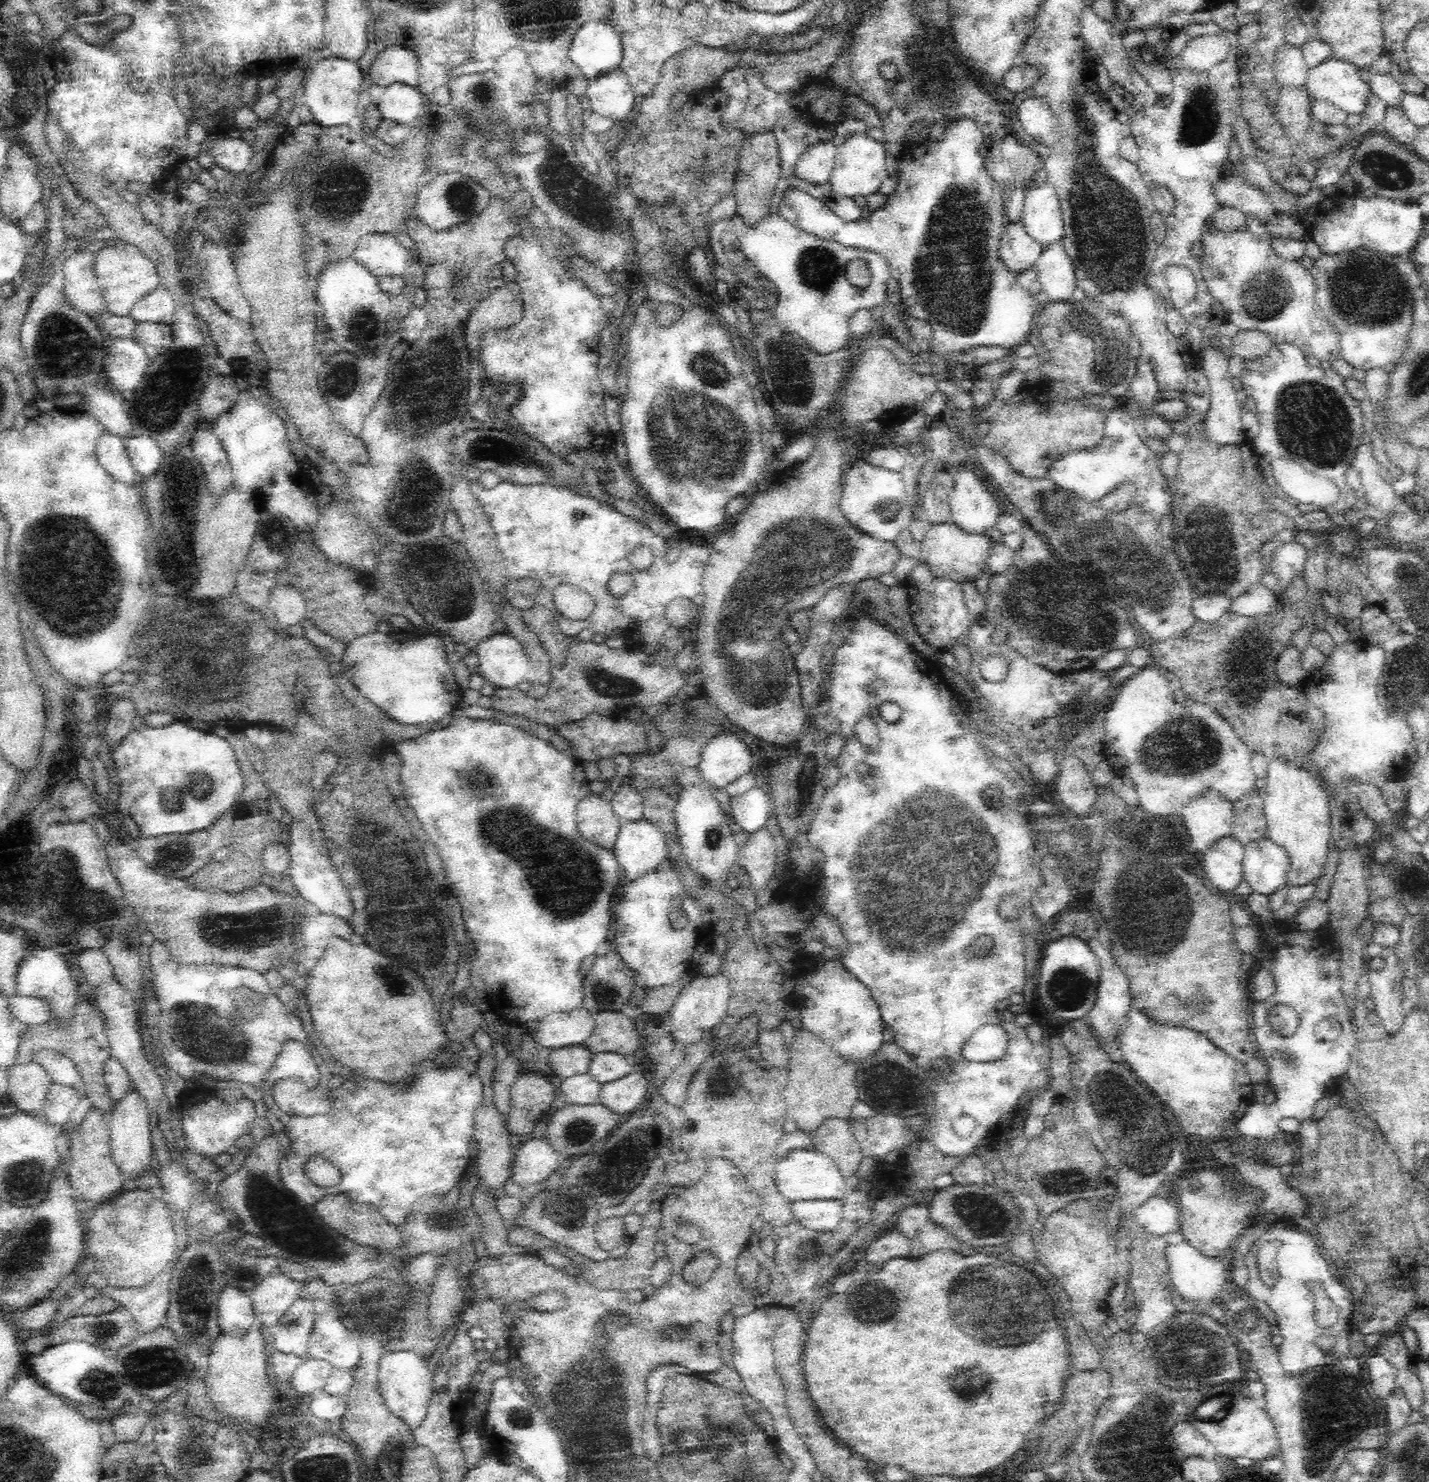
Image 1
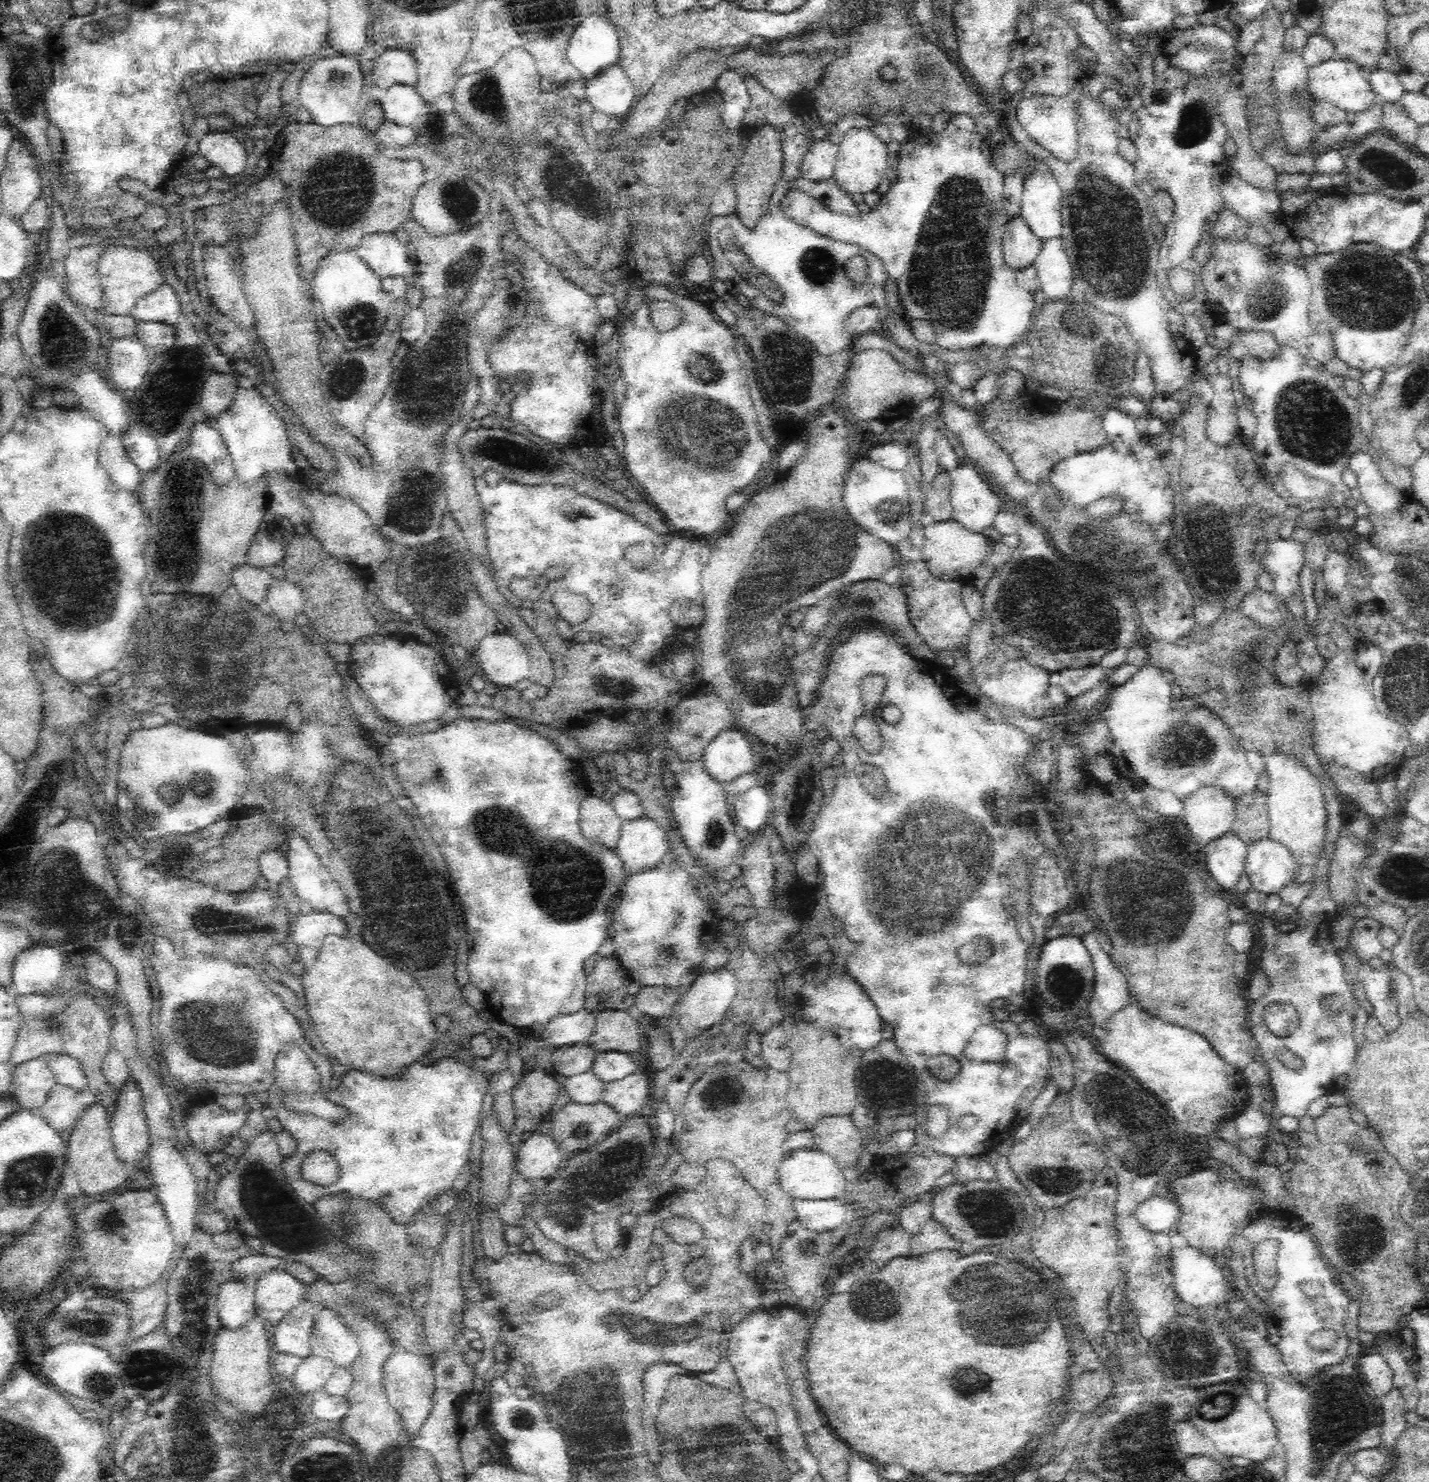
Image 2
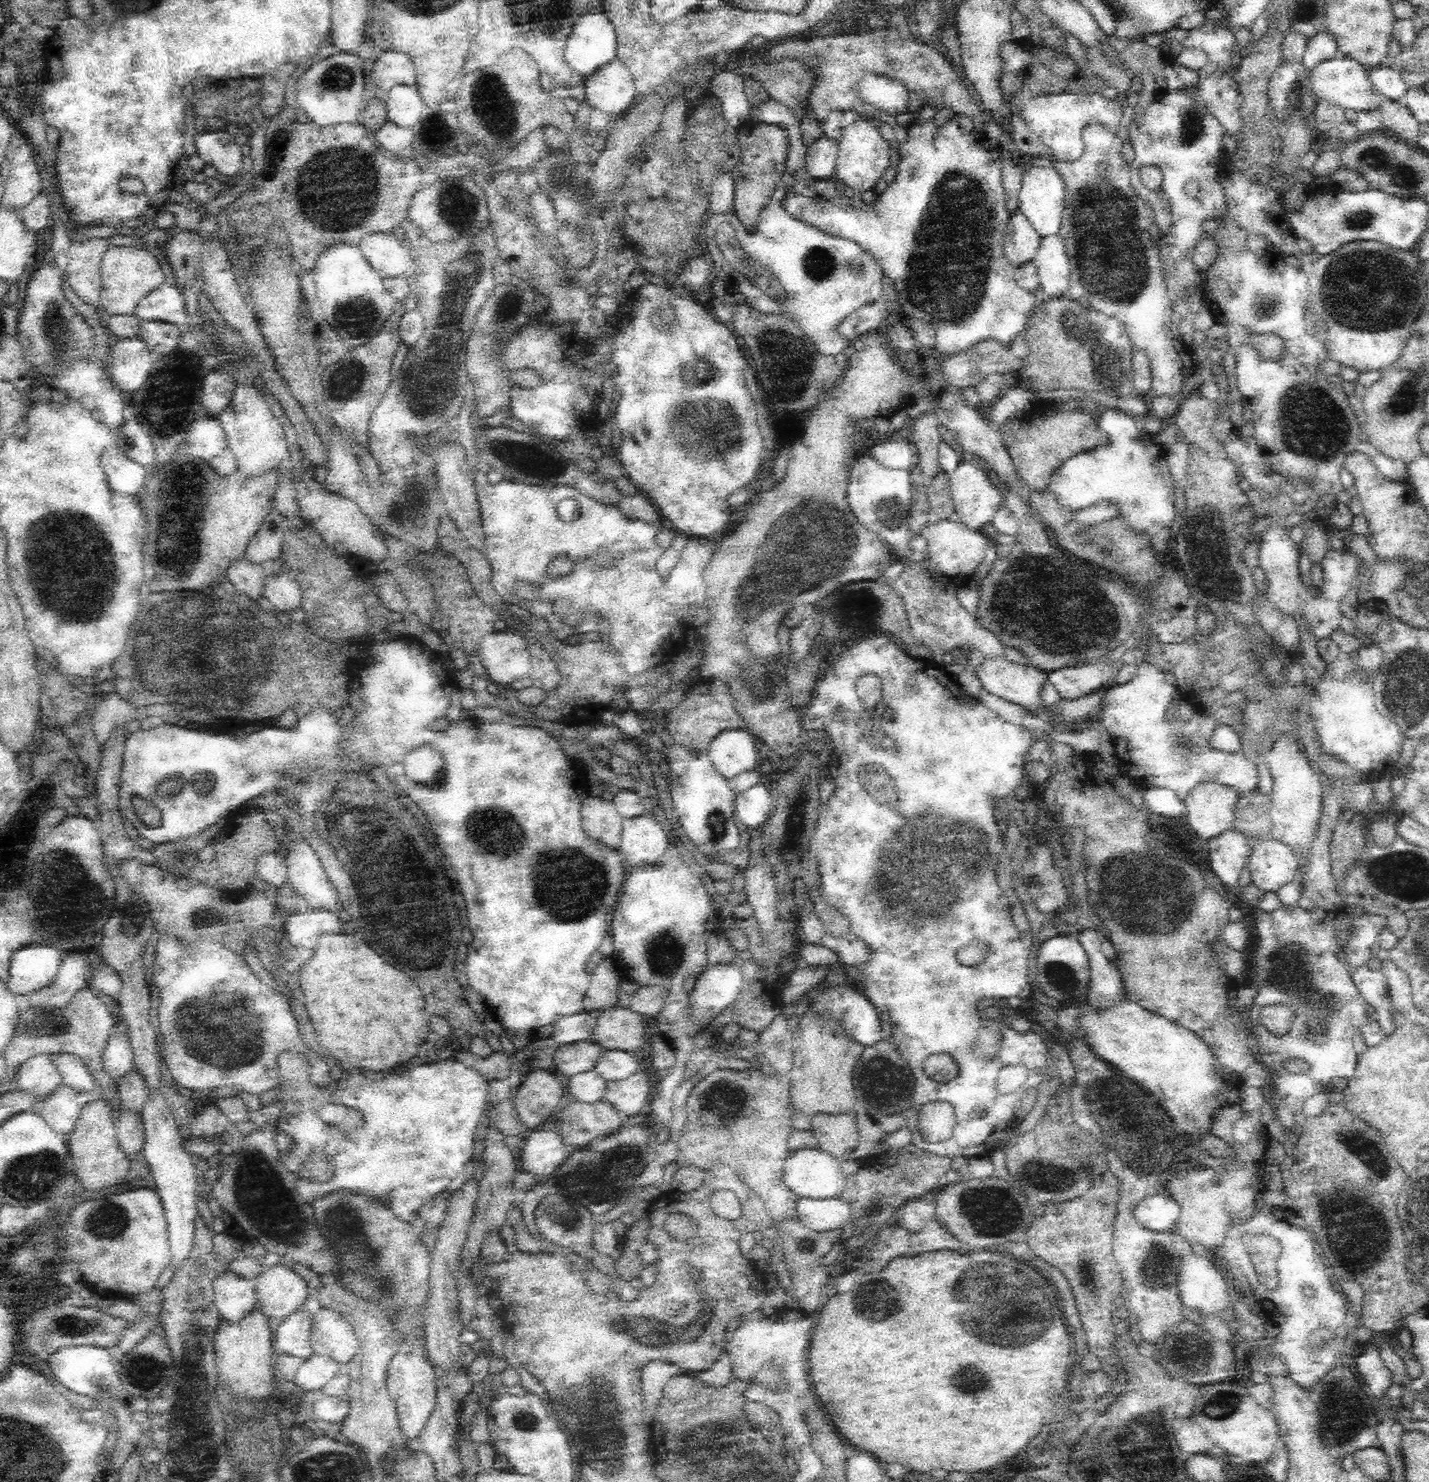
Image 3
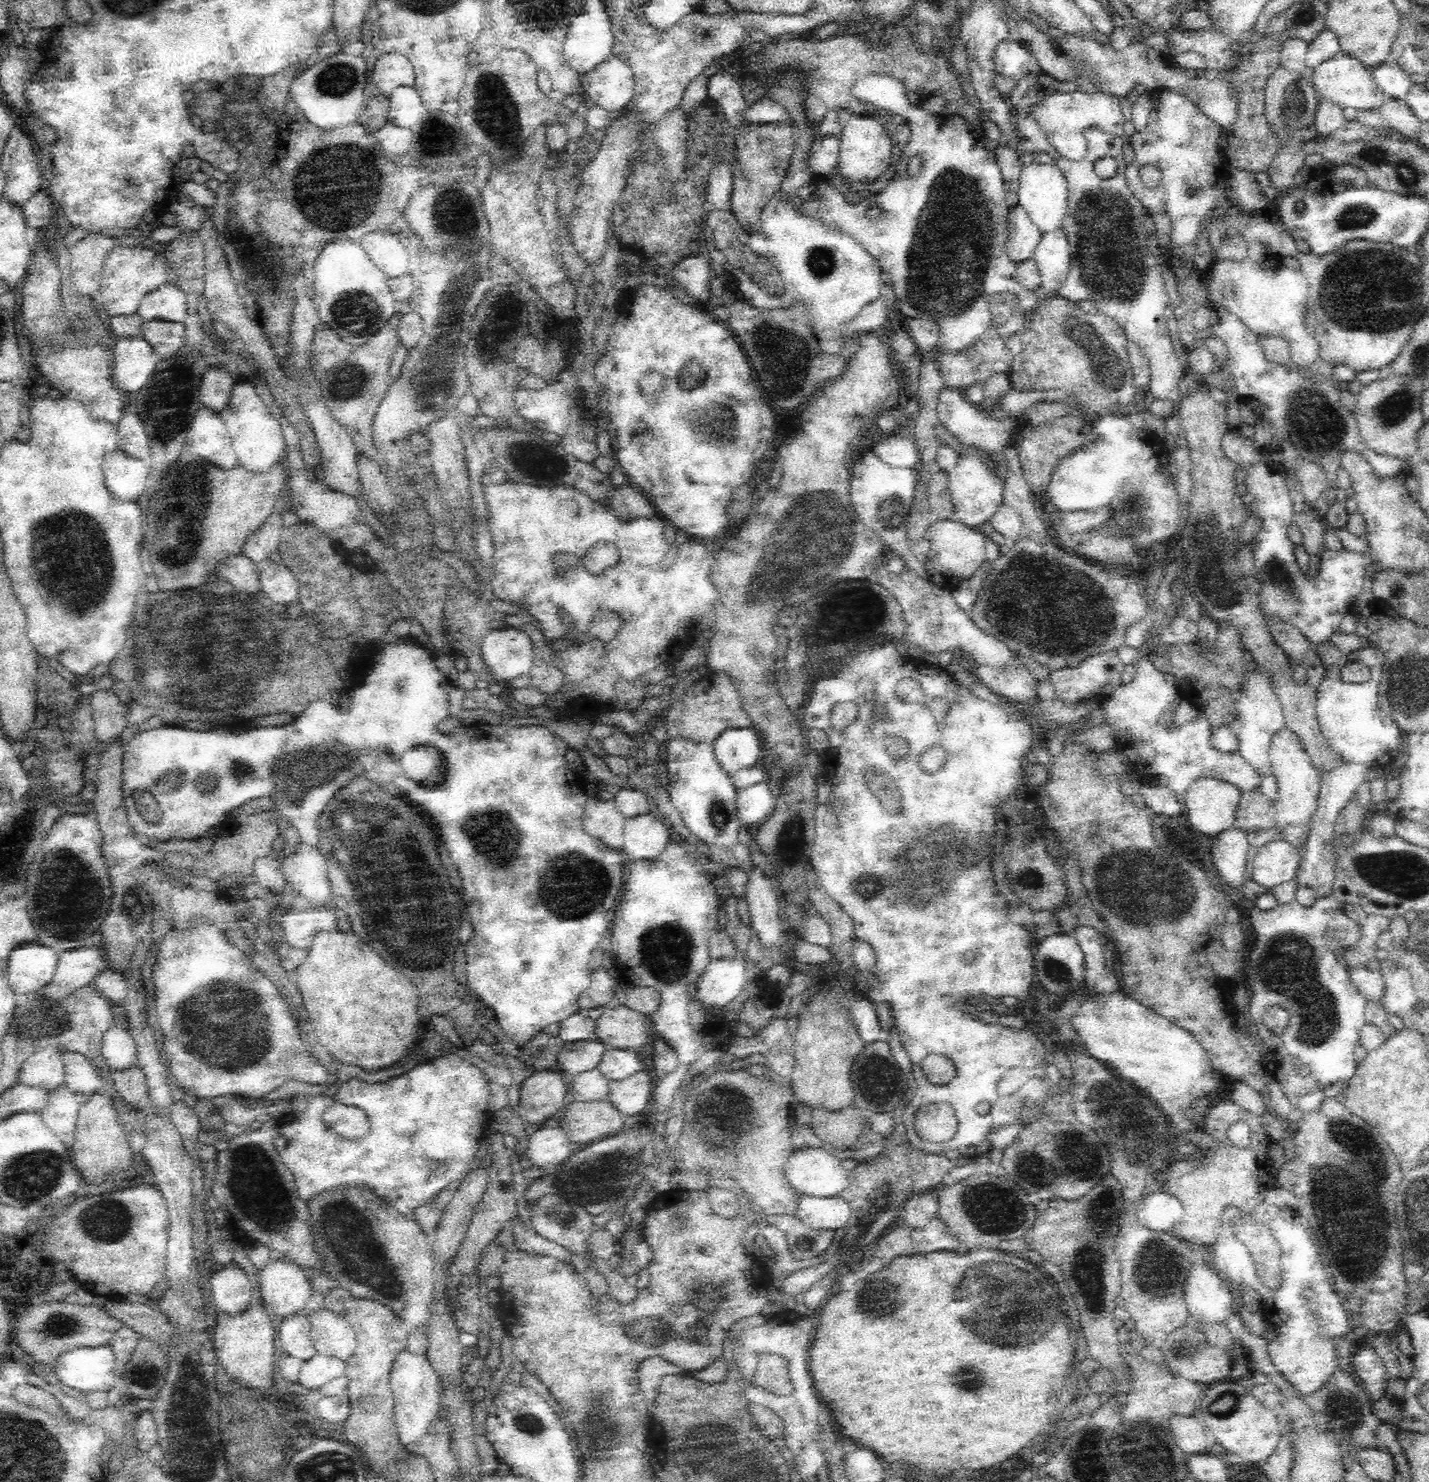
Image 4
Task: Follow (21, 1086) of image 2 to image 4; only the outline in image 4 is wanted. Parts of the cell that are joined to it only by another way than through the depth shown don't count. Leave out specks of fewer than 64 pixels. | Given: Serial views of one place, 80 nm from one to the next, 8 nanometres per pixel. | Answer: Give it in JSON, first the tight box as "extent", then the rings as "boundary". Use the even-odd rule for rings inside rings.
{"extent":[17,1047,65,1092],"boundary":[[[46,1047],[32,1053],[20,1068],[17,1082],[50,1092],[65,1083],[63,1051]]]}

